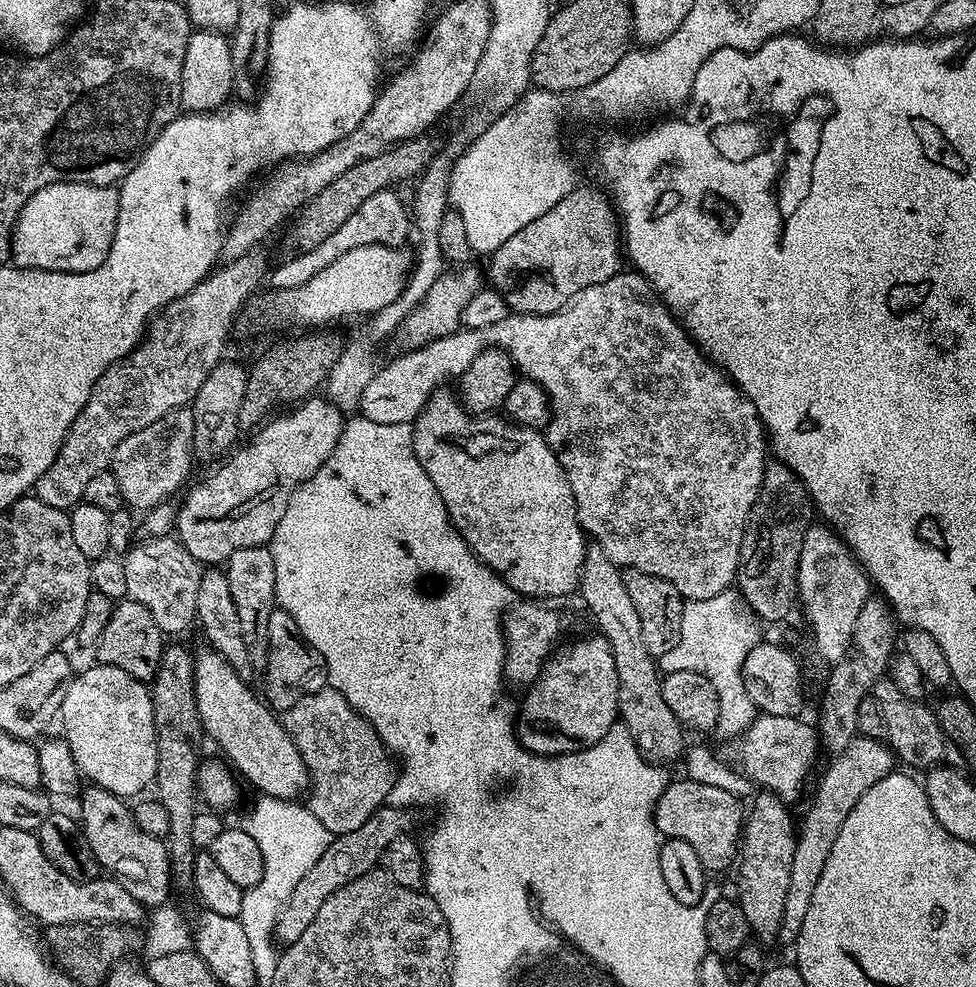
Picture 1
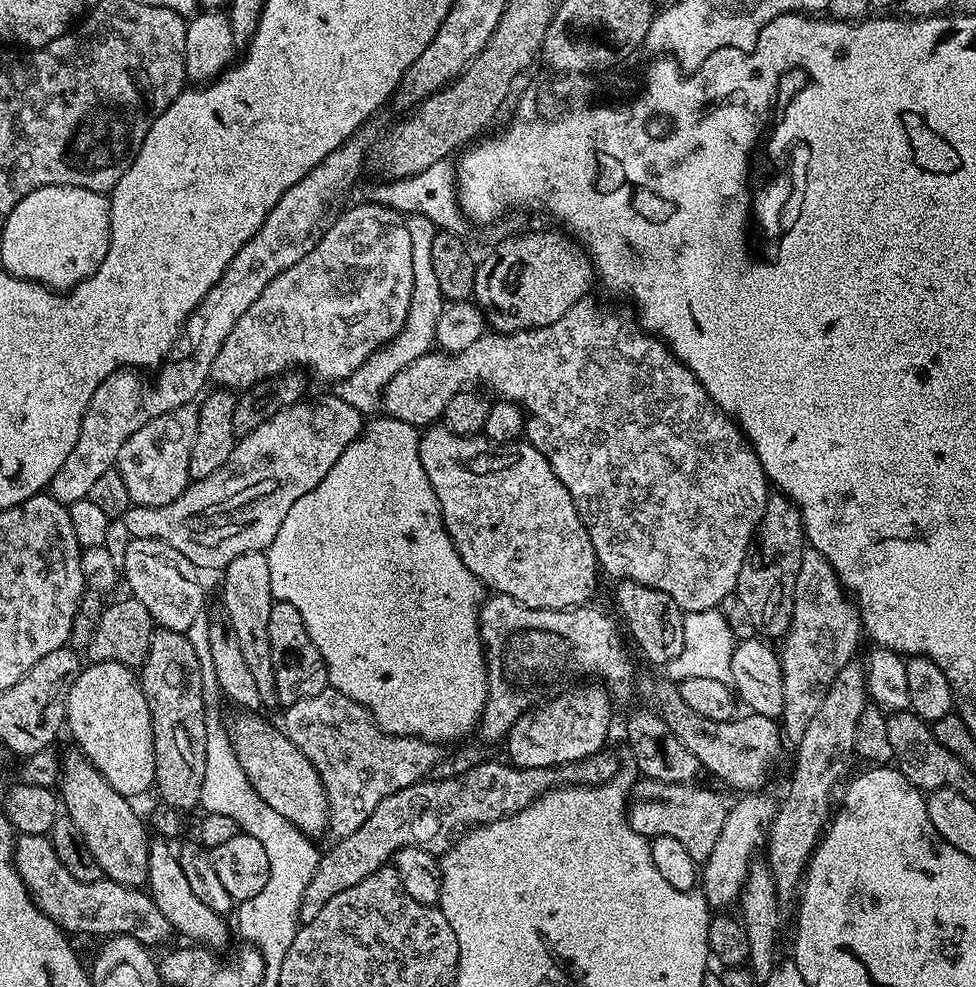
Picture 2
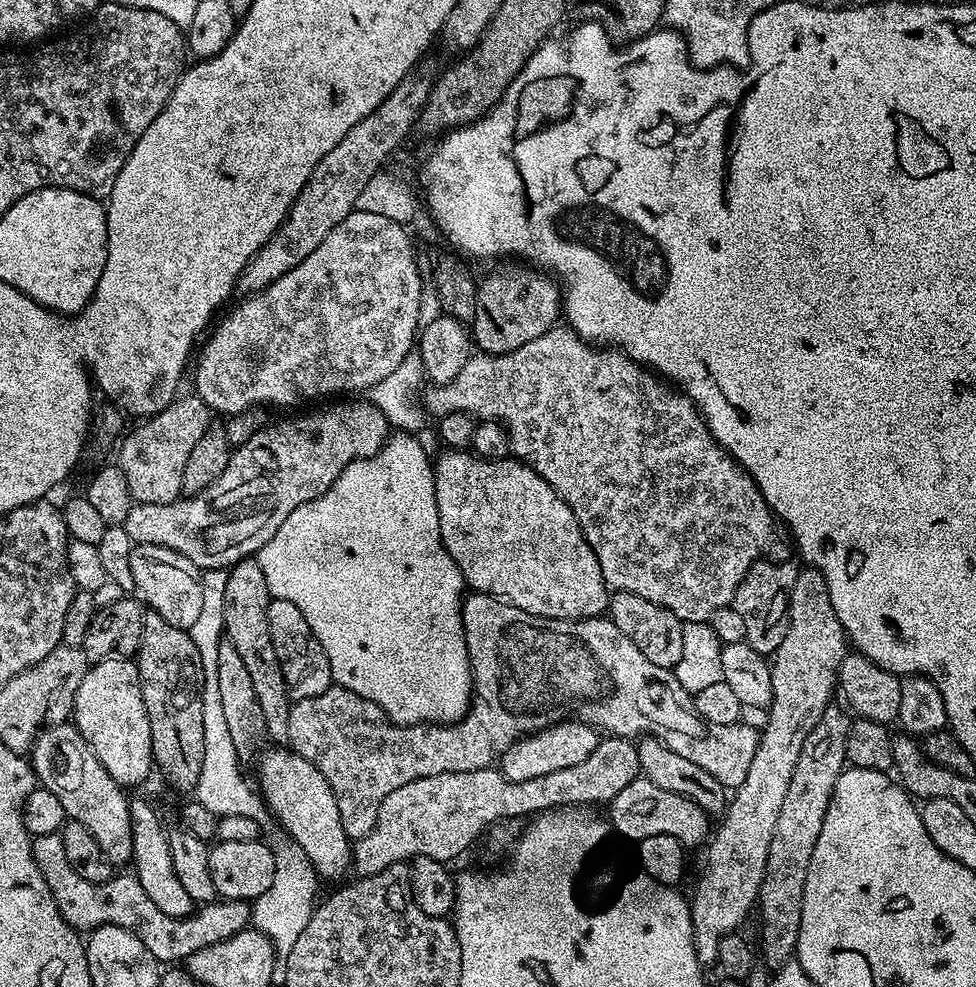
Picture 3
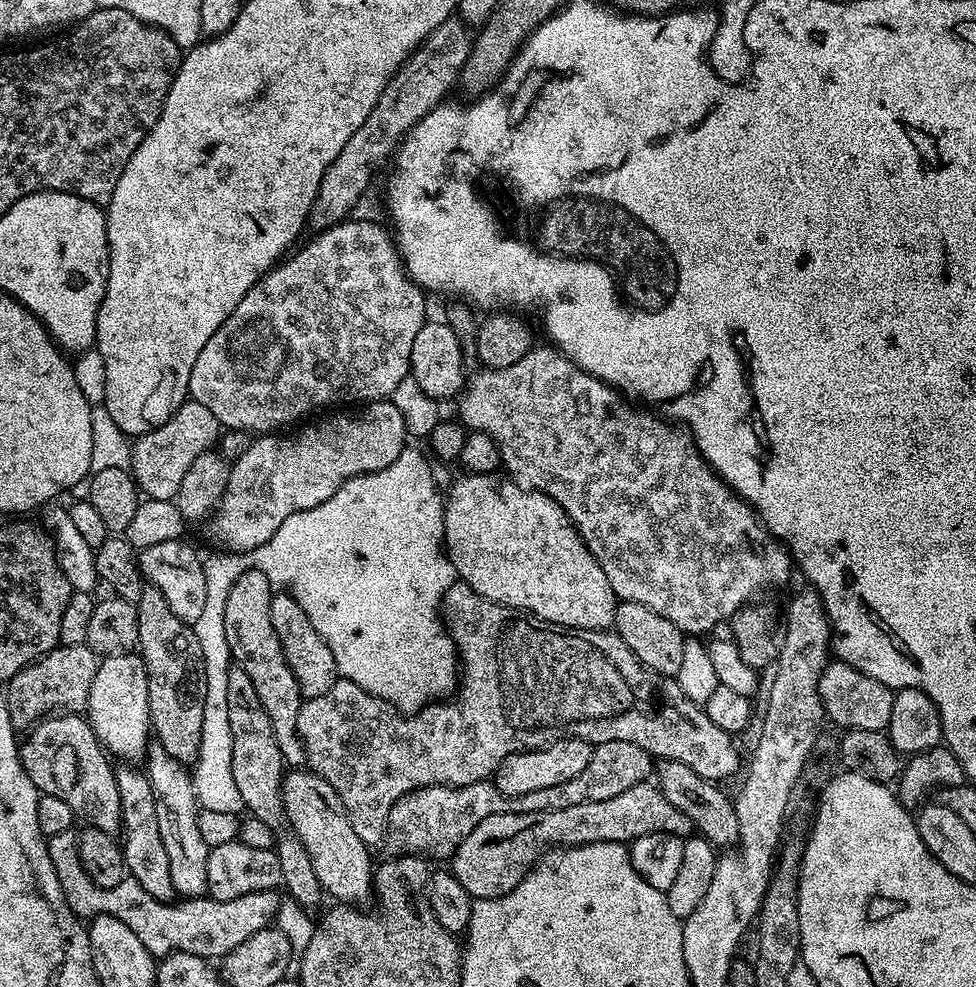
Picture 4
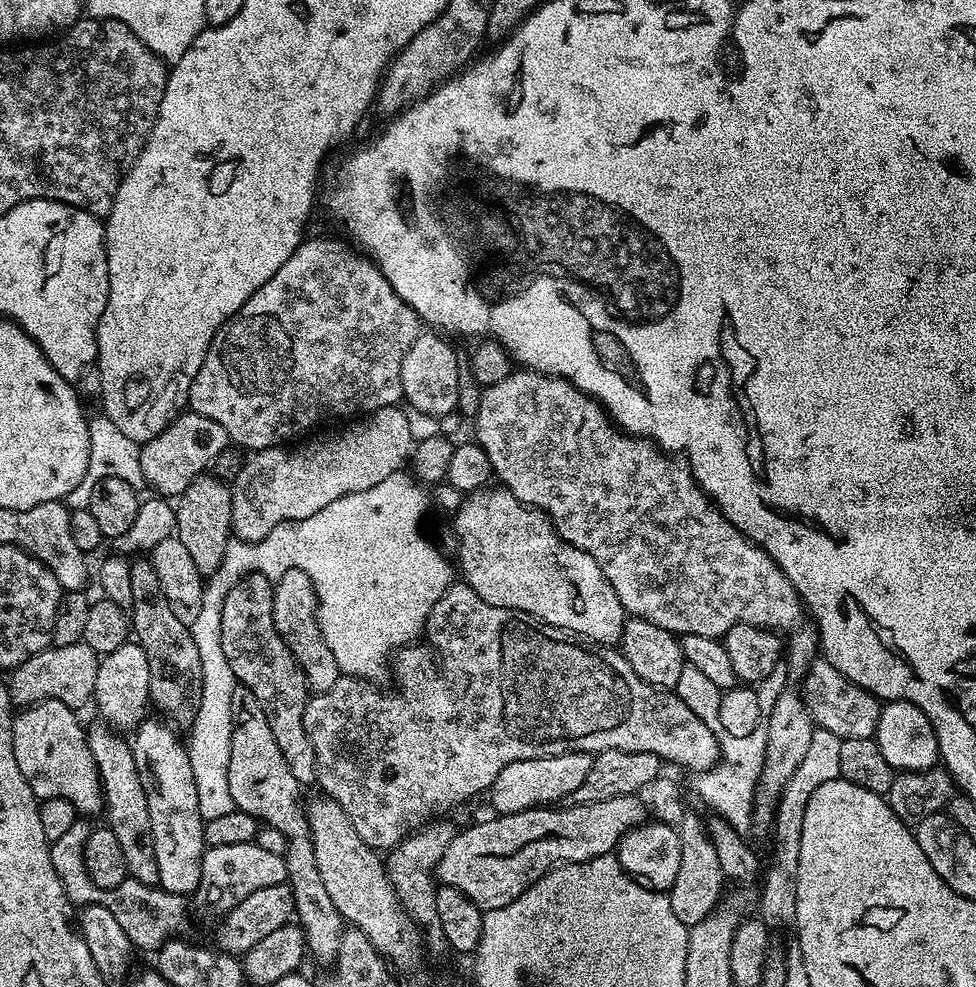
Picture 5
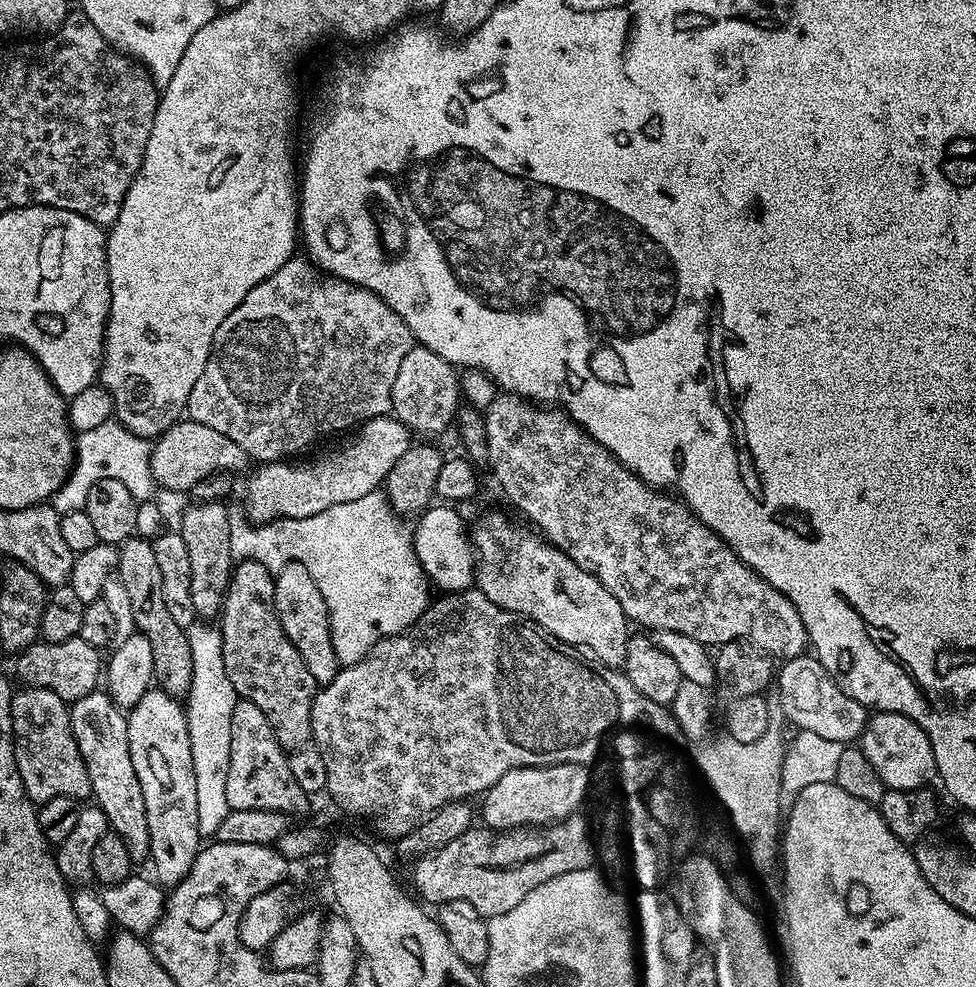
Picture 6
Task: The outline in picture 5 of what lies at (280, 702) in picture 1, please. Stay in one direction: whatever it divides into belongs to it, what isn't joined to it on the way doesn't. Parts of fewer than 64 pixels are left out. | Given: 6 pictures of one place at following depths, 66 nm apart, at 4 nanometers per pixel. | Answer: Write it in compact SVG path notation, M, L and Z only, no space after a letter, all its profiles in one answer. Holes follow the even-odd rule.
M286 570L286 574L275 577L272 590L272 613L274 614L274 626L286 642L290 654L296 659L296 665L306 676L306 682L313 693L325 692L334 686L341 678L338 661L334 659L334 654L330 654L330 646L326 646L326 638L322 638L322 630L318 626L316 617L316 591L302 574L302 570Z

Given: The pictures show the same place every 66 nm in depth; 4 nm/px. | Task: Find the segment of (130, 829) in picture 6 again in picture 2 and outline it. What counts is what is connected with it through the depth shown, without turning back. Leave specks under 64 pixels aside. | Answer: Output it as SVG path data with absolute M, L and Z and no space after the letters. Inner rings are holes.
M160 838L153 839L148 845L148 882L146 888L152 897L154 906L158 906L158 910L162 910L162 914L168 920L169 929L176 931L177 928L188 939L185 941L213 950L224 950L220 948L224 948L228 944L228 928L230 932L229 921L225 917L218 915L214 910L210 910L210 906L205 906L191 892L190 885L186 882L186 874L182 874L179 855L177 855L172 847L171 843L165 842Z

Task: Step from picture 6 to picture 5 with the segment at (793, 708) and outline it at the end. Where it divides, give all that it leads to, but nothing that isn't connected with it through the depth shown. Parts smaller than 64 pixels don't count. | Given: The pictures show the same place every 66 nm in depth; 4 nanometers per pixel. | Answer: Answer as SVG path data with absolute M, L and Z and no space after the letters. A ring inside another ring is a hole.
M822 656L816 657L805 672L802 683L804 684L800 686L801 696L817 727L830 730L841 740L875 737L882 707L881 701L858 685L850 683L844 675L830 666L828 660Z

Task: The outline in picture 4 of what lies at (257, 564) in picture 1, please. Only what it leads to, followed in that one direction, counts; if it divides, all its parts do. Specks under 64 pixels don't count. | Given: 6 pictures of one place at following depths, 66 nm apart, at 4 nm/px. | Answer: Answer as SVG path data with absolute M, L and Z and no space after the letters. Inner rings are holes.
M245 567L244 573L231 581L224 593L222 640L235 667L246 670L246 678L254 682L254 690L262 702L262 710L266 710L266 718L270 718L274 742L278 742L278 750L285 765L296 770L305 763L304 747L298 734L298 710L302 697L298 682L294 682L294 674L284 660L278 634L274 634L274 626L270 626L270 602L273 595L274 589L268 576L257 568Z

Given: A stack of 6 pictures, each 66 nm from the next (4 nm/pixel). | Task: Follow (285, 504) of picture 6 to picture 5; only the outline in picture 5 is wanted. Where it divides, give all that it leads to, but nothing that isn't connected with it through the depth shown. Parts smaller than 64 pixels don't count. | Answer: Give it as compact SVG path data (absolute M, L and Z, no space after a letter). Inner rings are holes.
M403 407L380 408L376 412L365 415L355 422L348 422L345 428L324 436L321 440L312 440L293 452L284 446L262 448L253 451L247 457L242 470L230 484L232 489L232 531L241 540L259 542L287 520L310 518L310 514L318 514L330 502L338 502L351 492L368 490L370 486L378 486L382 478L390 478L390 474L401 471L411 457L414 443L410 434L409 413Z

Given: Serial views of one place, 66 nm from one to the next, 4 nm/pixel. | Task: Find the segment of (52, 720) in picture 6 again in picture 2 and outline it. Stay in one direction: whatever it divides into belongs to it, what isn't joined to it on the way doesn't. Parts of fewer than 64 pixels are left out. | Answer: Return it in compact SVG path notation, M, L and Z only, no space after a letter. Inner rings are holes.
M71 750L62 756L62 767L59 769L58 796L62 801L63 811L78 826L78 834L82 834L82 842L90 846L90 854L94 854L94 859L98 861L98 866L102 866L105 877L114 882L118 882L127 888L143 889L148 882L148 845L150 843L150 832L140 821L138 813L132 809L133 801L127 796L118 794L106 778L90 761L85 758L83 752Z

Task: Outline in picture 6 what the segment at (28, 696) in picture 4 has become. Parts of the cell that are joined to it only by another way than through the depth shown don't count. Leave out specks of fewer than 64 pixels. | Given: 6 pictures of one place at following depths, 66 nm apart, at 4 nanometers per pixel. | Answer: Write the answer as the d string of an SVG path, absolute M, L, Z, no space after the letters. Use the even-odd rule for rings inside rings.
M75 636L66 642L37 642L31 644L15 657L16 672L25 685L45 688L66 702L86 698L86 694L97 691L102 680L101 649L90 646L82 637Z

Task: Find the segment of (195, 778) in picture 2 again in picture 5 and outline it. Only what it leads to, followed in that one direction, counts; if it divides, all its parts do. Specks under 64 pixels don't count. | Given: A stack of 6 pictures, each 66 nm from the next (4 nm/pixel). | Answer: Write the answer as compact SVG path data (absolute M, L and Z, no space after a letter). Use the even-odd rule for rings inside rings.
M136 558L131 561L130 583L130 628L142 650L146 650L146 663L150 666L148 699L151 707L156 707L161 712L157 713L177 729L187 730L192 727L202 696L202 661L198 658L198 646L194 646L191 627L183 624L174 610L170 610L170 601L162 591L158 574L154 574L151 559Z

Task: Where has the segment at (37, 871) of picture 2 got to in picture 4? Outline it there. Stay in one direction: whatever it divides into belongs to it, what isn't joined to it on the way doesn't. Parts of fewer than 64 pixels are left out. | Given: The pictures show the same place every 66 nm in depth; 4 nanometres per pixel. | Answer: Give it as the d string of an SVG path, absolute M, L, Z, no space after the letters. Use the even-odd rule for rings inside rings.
M72 828L47 837L50 862L54 862L54 874L58 874L58 882L70 910L81 918L110 914L110 918L126 922L126 926L130 926L130 930L142 938L142 946L146 946L154 958L163 958L172 952L222 958L234 950L234 946L246 942L246 938L254 938L258 930L269 927L275 921L276 909L282 903L275 891L251 892L229 900L180 898L169 902L146 894L146 890L142 890L142 886L138 886L138 882L131 878L118 882L118 886L113 888L103 888L90 882L86 870L82 870L76 837L77 833Z

